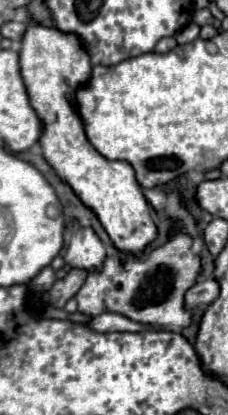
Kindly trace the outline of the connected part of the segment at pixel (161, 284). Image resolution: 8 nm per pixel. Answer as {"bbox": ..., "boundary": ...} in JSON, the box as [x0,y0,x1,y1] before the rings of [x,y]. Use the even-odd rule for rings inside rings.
{"bbox":[76,231,200,327],"boundary":[[[174,231],[164,247],[158,247],[148,255],[128,259],[126,263],[120,263],[118,255],[108,257],[100,271],[88,273],[84,285],[76,293],[78,313],[94,317],[112,311],[138,323],[188,327],[190,313],[184,309],[184,293],[196,283],[198,273],[200,259],[192,253],[192,237]]]}

